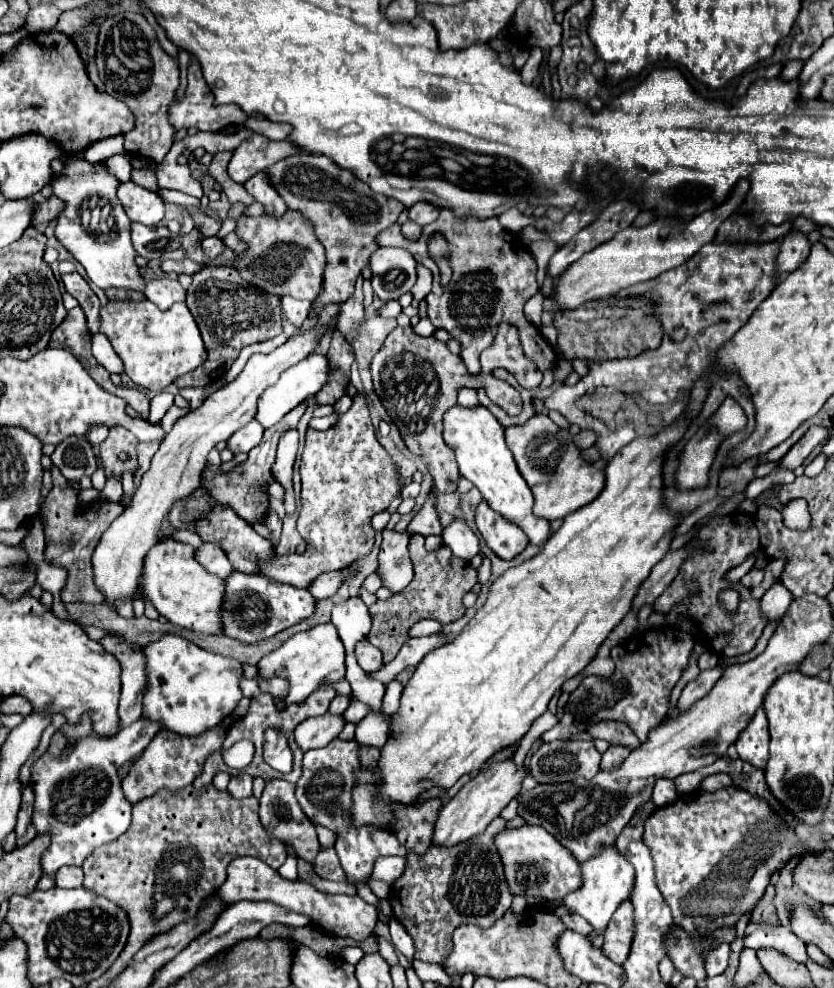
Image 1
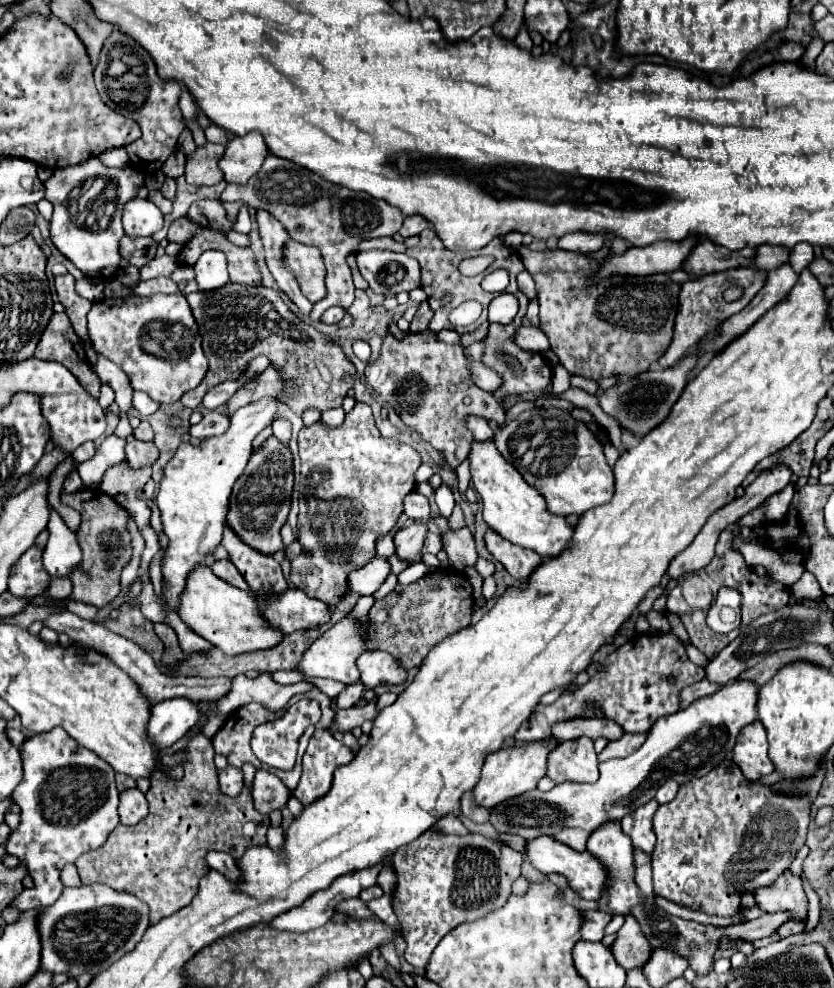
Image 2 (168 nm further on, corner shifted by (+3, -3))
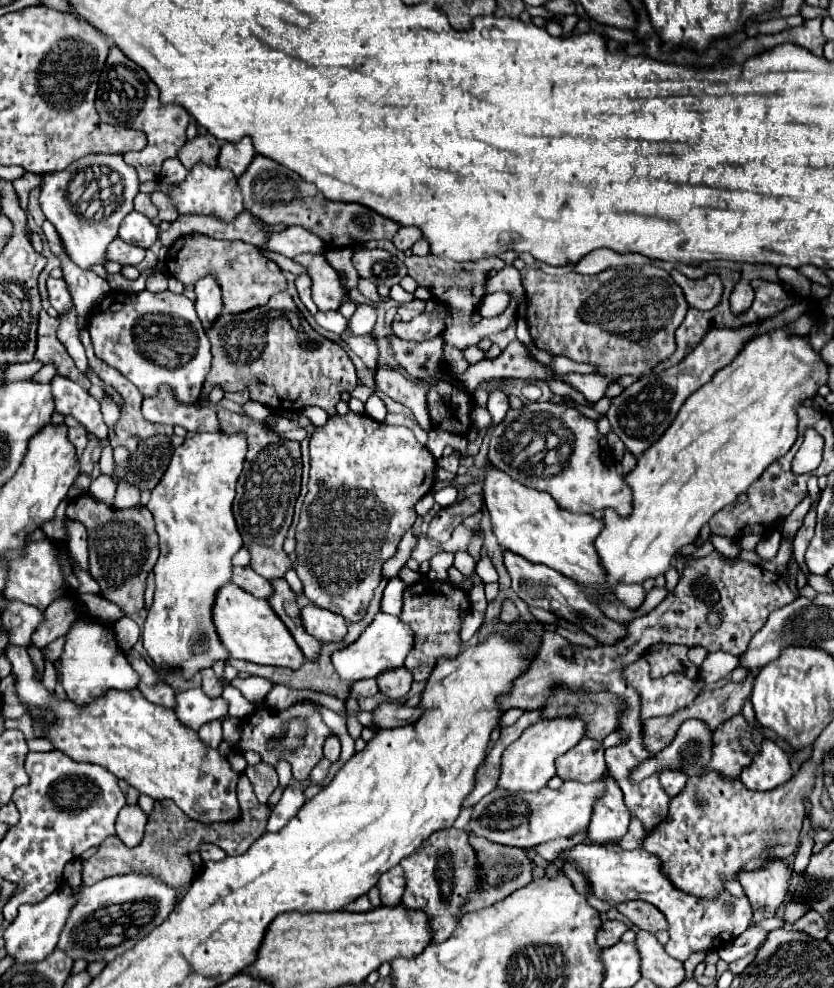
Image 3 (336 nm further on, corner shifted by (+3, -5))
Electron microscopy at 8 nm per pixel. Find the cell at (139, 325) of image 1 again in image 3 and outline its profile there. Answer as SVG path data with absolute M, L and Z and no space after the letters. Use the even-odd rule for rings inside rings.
M148 290L136 294L110 292L90 314L86 328L92 336L92 346L98 358L122 372L144 396L154 396L158 386L166 382L174 388L174 394L180 402L196 402L200 398L204 378L210 372L210 340L202 328L200 318L196 316L194 302L184 294L174 294L170 290L160 294Z

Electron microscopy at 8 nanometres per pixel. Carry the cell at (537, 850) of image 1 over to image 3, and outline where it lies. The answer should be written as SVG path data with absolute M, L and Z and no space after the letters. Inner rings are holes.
M578 844L576 848L560 854L564 860L574 860L580 872L590 880L592 892L616 906L624 900L644 900L654 904L664 916L670 926L670 940L666 944L666 952L676 960L686 960L692 952L706 950L712 944L722 946L738 938L748 926L752 918L752 908L746 896L734 898L730 892L718 894L718 898L696 898L692 894L682 894L668 878L662 874L662 862L656 854L646 852L644 848L638 850L622 850L620 846L598 846L598 844Z

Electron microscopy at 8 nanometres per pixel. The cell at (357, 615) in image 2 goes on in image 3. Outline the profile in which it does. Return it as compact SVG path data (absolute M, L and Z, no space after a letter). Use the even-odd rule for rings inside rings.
M394 576L388 582L388 586L384 590L384 596L382 596L382 610L384 612L394 614L394 616L398 616L402 612L402 594L404 594L404 588L406 588L406 584L398 576Z

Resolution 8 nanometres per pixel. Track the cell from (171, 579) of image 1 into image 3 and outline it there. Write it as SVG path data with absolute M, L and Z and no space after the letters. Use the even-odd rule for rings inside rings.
M226 584L214 604L214 624L220 634L222 644L228 648L232 658L262 664L262 666L280 666L298 670L302 666L302 650L298 650L298 644L290 638L286 626L282 626L282 620L274 610L270 610L270 604L266 600L254 598L252 594L242 592L234 584Z

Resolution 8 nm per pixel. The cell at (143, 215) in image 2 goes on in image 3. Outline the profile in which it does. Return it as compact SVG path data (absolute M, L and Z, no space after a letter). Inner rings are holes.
M132 210L130 214L124 216L118 236L128 244L134 244L140 248L150 248L158 238L158 228L144 214Z

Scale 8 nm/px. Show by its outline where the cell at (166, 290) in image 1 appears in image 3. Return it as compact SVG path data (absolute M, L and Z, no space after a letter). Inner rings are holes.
M152 272L148 276L148 280L146 280L146 290L150 290L150 292L164 292L164 290L168 290L166 276L160 274L160 272Z

